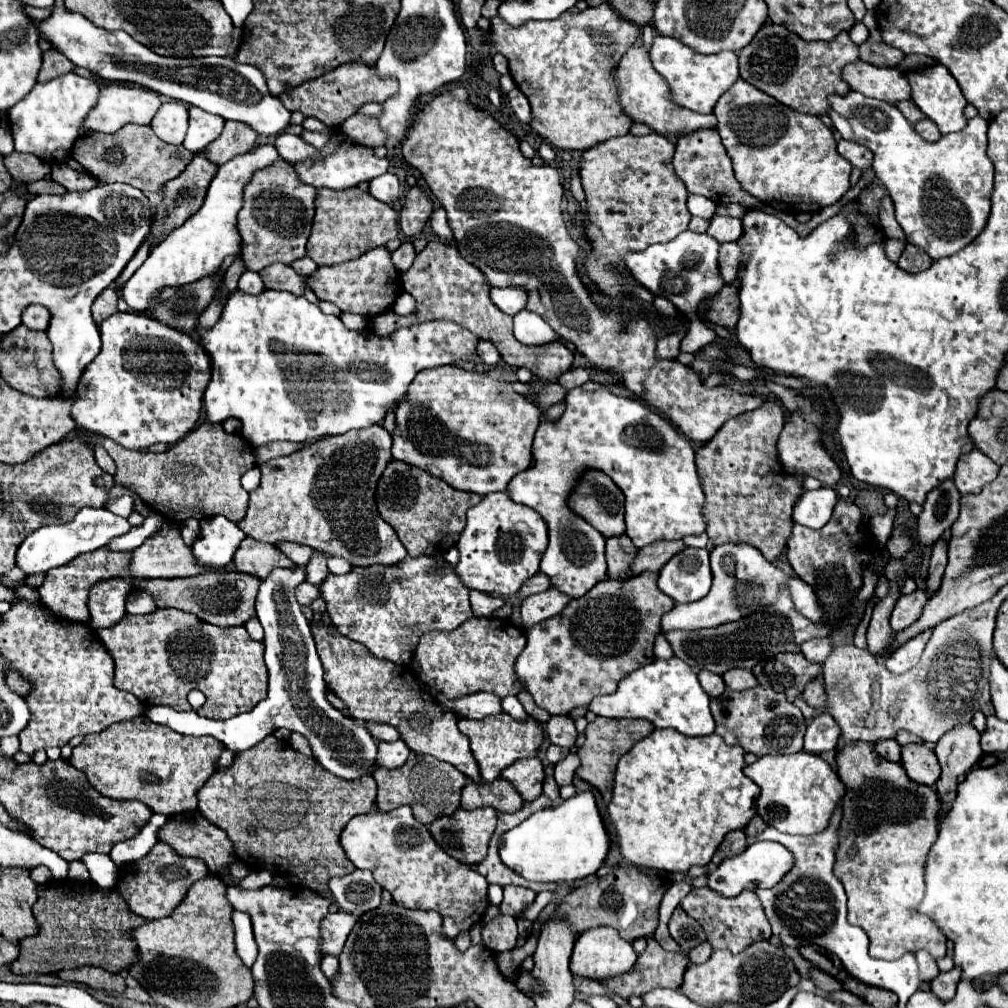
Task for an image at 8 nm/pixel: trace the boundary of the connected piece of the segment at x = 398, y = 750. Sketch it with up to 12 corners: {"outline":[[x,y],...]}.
{"outline":[[401,739],[379,741],[377,763],[387,769],[401,767],[411,749]]}

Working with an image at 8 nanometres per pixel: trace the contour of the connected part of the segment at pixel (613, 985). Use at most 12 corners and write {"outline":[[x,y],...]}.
{"outline":[[653,937],[625,975],[599,981],[629,999],[655,987],[679,989],[687,953]]}

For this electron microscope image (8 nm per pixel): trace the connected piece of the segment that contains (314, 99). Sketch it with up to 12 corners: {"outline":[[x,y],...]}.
{"outline":[[341,65],[281,93],[289,111],[339,127],[397,93],[375,67]]}

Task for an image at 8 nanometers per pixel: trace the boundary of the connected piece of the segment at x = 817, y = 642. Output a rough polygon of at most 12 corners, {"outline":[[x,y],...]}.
{"outline":[[809,639],[799,651],[811,663],[823,663],[831,653],[827,639]]}

